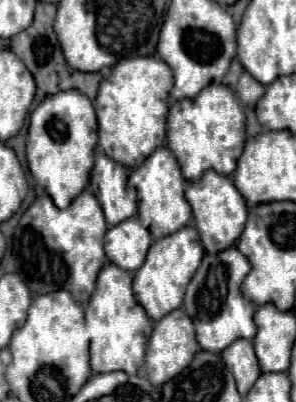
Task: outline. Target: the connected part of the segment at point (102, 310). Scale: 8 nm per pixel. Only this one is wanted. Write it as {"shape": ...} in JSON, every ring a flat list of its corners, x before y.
{"shape":[[107,262,97,276,95,292,85,308,85,322,91,334,89,350,91,350,93,372,121,370,127,374,135,374,145,360,145,344,149,340,153,320,135,302,131,282,133,282,133,274,117,268,111,262]]}

